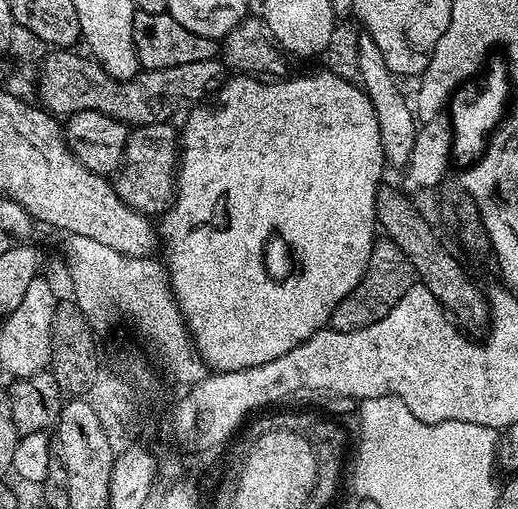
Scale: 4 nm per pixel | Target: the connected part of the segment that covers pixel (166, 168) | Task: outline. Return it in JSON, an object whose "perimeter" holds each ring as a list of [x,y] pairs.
{"perimeter":[[[170,122],[164,124],[139,124],[127,135],[126,158],[122,161],[122,166],[116,173],[116,187],[118,197],[128,206],[132,206],[132,210],[136,210],[141,216],[161,217],[162,213],[167,212],[170,205],[174,203],[176,173],[180,155],[180,132],[177,127],[173,128],[172,125],[173,123]]]}

